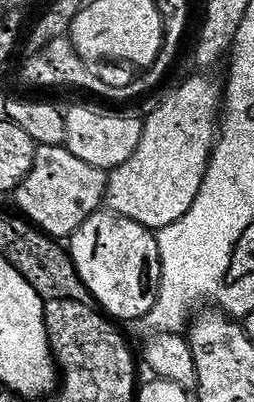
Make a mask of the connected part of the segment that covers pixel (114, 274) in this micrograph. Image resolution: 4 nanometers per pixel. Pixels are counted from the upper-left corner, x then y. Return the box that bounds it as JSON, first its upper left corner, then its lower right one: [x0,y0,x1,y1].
[67,209,161,321]

